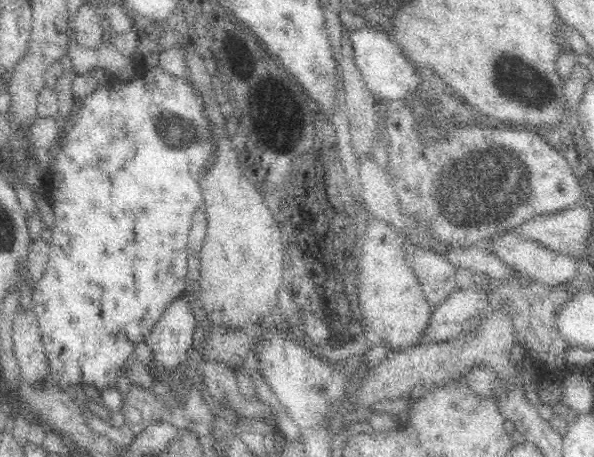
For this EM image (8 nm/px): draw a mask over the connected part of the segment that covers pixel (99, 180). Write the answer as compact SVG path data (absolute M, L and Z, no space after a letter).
M135 64L135 73L131 81L113 82L112 86L98 87L86 98L76 101L73 113L65 117L66 124L61 131L60 144L54 154L50 173L52 174L52 190L50 198L54 213L54 226L51 228L48 260L40 280L31 284L32 307L37 316L40 341L44 347L46 363L50 369L50 381L60 390L72 392L74 386L80 382L92 384L94 388L114 389L116 378L125 369L126 358L133 354L134 343L144 340L150 332L152 324L160 318L164 308L178 296L185 288L186 266L189 248L188 237L191 230L193 214L202 203L200 191L200 174L204 166L210 162L212 156L212 135L208 129L208 120L203 112L202 103L194 93L192 85L181 77L172 79L160 67L147 69L143 65Z

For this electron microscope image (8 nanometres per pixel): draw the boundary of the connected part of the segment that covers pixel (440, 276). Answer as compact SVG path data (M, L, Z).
M390 224L389 228L398 234L398 239L402 243L402 255L408 257L423 290L424 299L428 301L430 308L438 306L457 289L454 281L455 266L448 262L444 255L414 244L402 228L397 228L393 224Z

